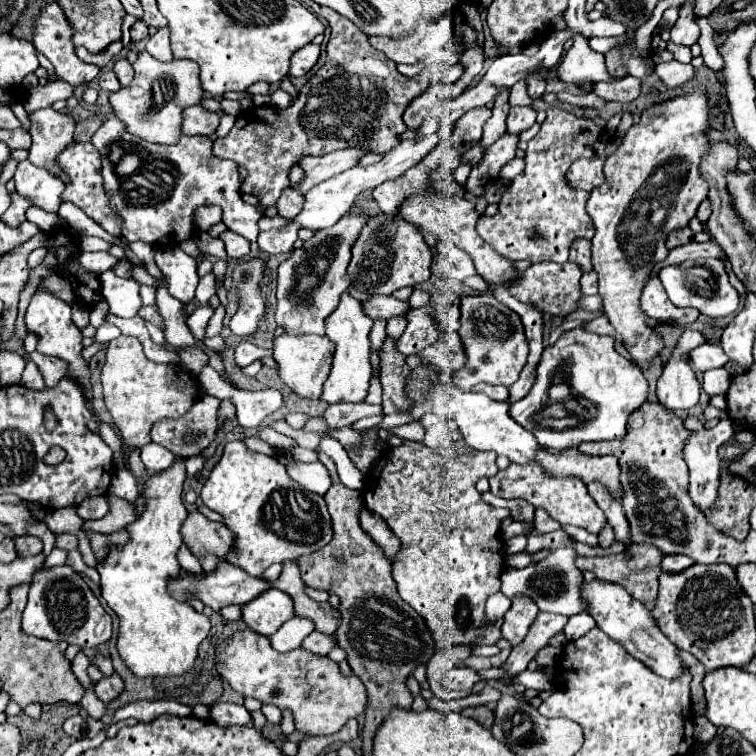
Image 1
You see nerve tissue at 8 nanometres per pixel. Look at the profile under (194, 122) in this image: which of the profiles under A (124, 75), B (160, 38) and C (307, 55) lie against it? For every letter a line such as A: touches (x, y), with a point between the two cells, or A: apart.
A: apart
B: apart
C: apart

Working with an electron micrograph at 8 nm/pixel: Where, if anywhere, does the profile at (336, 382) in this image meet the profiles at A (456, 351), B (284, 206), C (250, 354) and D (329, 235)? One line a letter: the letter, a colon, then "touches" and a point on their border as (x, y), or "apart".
A: apart
B: apart
C: apart
D: touches (332, 312)

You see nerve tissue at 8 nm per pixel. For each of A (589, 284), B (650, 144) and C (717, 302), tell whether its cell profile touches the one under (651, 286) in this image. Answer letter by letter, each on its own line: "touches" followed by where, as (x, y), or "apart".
A: apart
B: touches (640, 298)
C: touches (673, 302)

